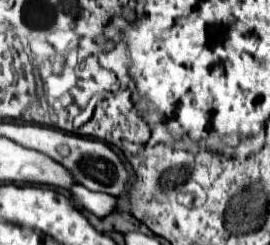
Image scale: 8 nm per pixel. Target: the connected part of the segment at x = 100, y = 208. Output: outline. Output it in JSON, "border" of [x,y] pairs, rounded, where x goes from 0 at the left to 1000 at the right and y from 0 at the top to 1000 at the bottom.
{"border":[[[263,755],[256,788],[293,845],[307,845],[315,861],[330,861],[359,886],[389,886],[426,853],[426,804],[411,804],[396,788],[344,788],[300,755]]]}

